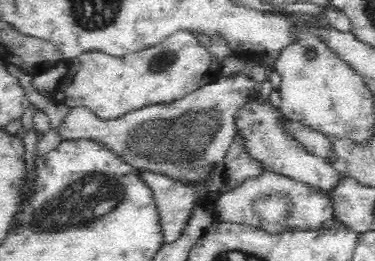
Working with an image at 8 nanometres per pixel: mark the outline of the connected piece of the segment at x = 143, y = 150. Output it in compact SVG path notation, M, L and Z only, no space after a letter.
M240 72L218 77L216 81L178 100L144 105L110 120L100 120L83 106L70 107L69 114L56 132L62 141L86 139L98 142L110 153L116 154L118 159L140 171L162 174L200 188L206 180L210 180L214 164L228 155L236 138L237 108L255 91L255 82Z

